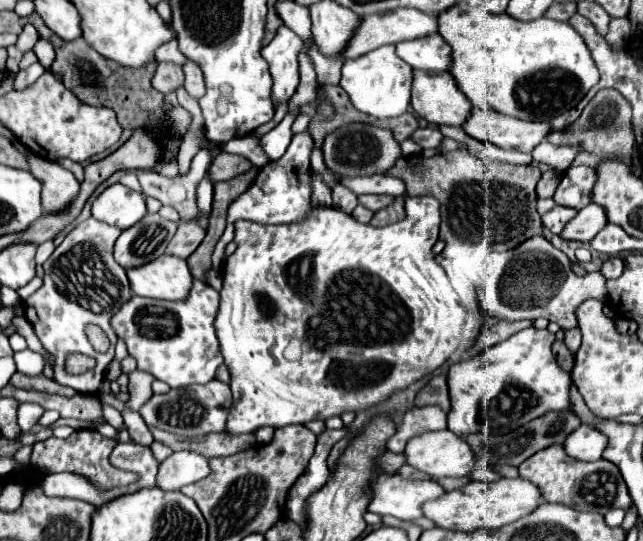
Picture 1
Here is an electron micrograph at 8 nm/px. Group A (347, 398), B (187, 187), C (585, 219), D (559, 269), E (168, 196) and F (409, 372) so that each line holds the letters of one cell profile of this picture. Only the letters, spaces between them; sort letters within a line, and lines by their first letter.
A F
B E
C
D

